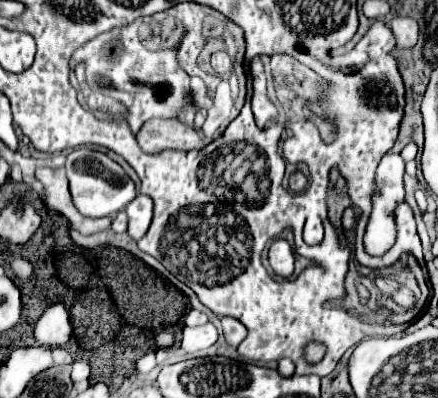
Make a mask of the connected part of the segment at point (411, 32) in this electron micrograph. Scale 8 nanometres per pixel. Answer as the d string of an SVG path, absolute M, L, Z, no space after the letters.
M396 16L390 22L390 28L396 36L396 46L398 48L412 48L418 40L418 24L414 18L406 18L406 16Z

